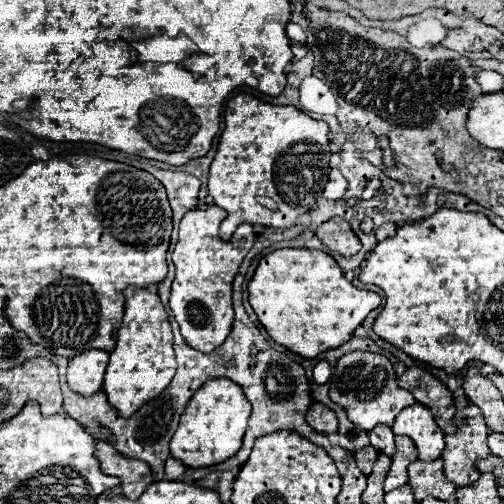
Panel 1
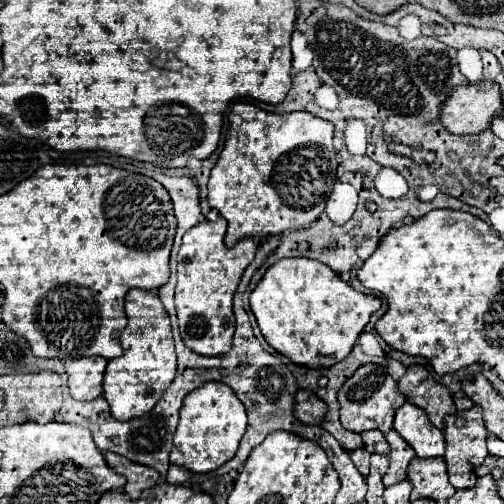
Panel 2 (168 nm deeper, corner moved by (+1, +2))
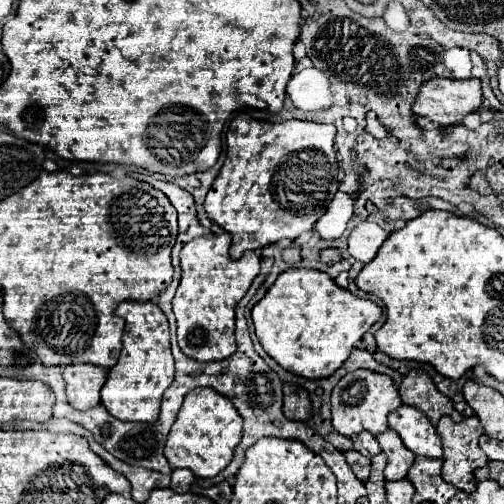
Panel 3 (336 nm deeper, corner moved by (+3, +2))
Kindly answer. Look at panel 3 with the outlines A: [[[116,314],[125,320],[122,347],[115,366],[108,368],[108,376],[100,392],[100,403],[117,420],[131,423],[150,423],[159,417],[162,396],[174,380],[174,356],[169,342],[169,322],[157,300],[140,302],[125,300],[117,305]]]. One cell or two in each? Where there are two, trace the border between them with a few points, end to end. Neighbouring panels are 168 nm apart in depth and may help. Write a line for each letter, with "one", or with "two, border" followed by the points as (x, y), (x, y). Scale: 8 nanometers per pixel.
A: one

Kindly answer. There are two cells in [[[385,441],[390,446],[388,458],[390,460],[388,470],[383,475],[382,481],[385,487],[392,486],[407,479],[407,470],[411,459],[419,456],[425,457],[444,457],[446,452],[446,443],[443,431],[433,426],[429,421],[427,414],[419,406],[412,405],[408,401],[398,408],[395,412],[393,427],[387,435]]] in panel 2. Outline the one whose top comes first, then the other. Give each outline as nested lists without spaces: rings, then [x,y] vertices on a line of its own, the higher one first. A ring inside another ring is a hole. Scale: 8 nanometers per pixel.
[[[405,401],[395,412],[392,429],[409,443],[416,456],[444,457],[446,443],[443,431],[433,426],[419,406]]]
[[[395,429],[389,430],[385,435],[385,441],[390,446],[388,454],[390,463],[382,481],[385,487],[389,487],[407,479],[408,467],[416,452]]]

